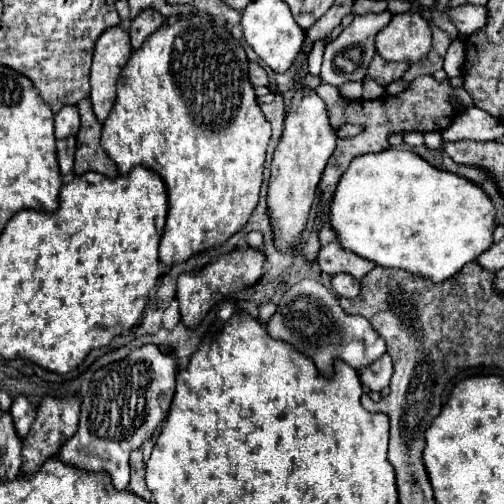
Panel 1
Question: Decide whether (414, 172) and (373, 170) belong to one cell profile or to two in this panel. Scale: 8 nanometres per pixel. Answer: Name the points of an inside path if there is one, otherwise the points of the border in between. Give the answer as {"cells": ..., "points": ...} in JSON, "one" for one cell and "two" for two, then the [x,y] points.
{"cells":"one","points":[[394,166]]}

